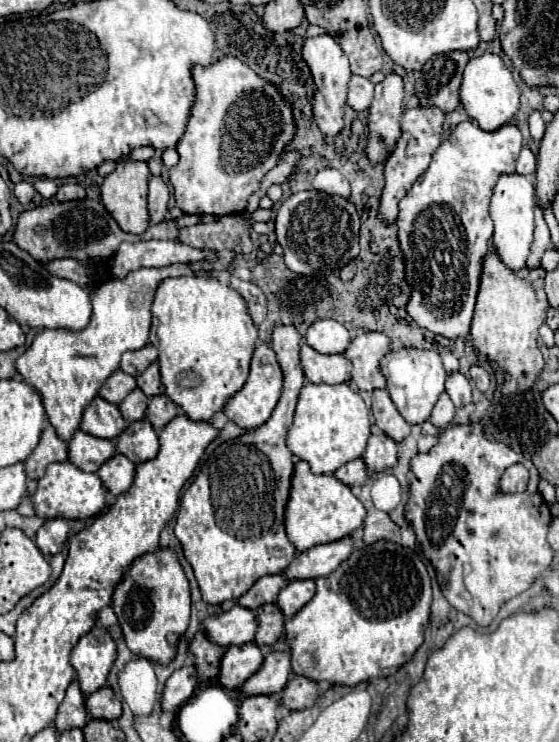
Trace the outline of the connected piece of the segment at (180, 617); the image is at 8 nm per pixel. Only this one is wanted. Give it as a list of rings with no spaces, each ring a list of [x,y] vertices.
[[[158,548],[156,552],[148,552],[138,556],[124,572],[124,578],[118,582],[118,586],[114,588],[112,594],[112,610],[118,616],[124,640],[128,644],[128,648],[138,654],[144,656],[148,660],[156,660],[156,662],[170,662],[176,654],[176,646],[180,636],[186,632],[188,622],[190,622],[190,586],[188,586],[188,578],[180,566],[178,554],[174,548]]]

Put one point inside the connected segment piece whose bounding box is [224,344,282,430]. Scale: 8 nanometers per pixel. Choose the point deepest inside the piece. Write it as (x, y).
(251, 407)

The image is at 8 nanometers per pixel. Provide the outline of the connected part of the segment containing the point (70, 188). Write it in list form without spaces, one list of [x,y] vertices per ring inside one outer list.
[[[62,184],[62,186],[58,188],[58,192],[56,192],[58,202],[80,200],[80,198],[84,198],[84,196],[86,196],[86,192],[84,192],[84,188],[82,188],[80,184]]]

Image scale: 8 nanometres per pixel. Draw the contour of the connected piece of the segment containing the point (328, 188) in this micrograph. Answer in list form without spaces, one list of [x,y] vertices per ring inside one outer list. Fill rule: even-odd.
[[[334,168],[320,170],[316,174],[312,186],[314,186],[314,190],[320,190],[320,192],[326,192],[332,196],[342,196],[342,198],[350,196],[350,182]]]

